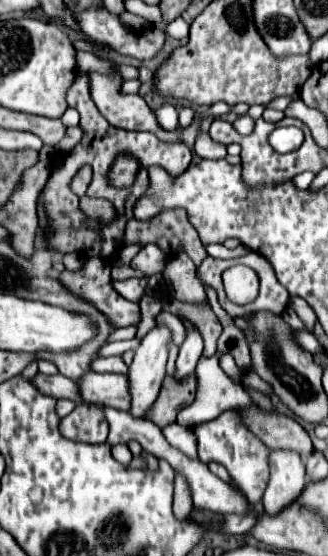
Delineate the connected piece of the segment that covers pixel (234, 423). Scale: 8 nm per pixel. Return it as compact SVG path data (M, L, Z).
M235 409L223 411L213 421L195 425L193 433L197 437L199 460L203 463L211 463L211 461L221 463L229 471L233 483L239 485L237 489L251 503L259 503L263 497L263 491L267 487L267 481L269 481L269 449L263 445L263 441L257 435L253 435L247 429L241 413L237 413Z

